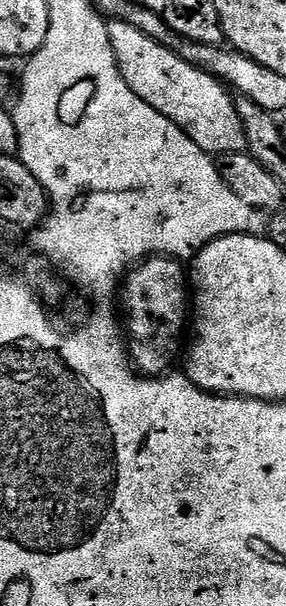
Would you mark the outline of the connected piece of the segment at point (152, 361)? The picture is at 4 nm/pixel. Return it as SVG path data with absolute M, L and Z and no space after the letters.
M153 256L145 258L127 271L122 282L124 302L128 305L128 326L126 322L126 345L130 351L130 361L137 371L144 376L163 376L173 369L172 361L181 357L180 337L186 334L186 315L190 310L190 286L186 281L186 270L174 258Z

